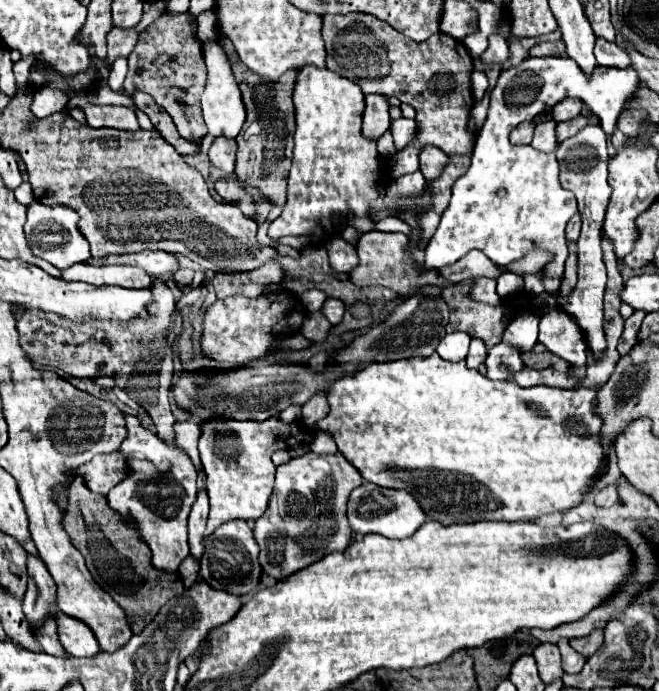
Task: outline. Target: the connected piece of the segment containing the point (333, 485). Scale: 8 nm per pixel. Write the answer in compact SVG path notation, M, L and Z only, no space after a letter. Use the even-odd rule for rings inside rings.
M314 453L278 465L268 511L254 521L254 539L260 545L260 565L264 573L274 579L284 579L332 551L346 549L352 539L346 521L346 499L360 483L364 483L364 479L340 453L336 453L336 471L328 459L318 459Z

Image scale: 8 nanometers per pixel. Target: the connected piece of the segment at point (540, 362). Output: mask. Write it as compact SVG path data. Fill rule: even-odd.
M530 351L530 353L524 353L522 361L524 361L526 367L532 367L532 369L552 367L552 369L556 369L560 373L566 373L568 367L570 367L562 357L558 357L558 355L550 353L550 351Z

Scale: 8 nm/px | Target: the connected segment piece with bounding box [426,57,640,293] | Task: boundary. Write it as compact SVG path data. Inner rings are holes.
M528 57L520 67L506 69L490 93L488 119L478 135L478 141L474 143L470 169L452 187L452 199L450 199L446 211L442 213L442 221L440 221L436 233L432 235L430 243L426 245L426 267L440 269L444 265L456 263L470 249L480 249L494 263L512 263L512 261L522 259L532 249L542 249L542 251L554 253L554 257L540 269L538 277L548 293L558 293L562 273L564 273L564 261L568 257L564 229L566 229L566 223L570 221L570 217L576 213L576 197L574 197L574 193L568 193L566 189L560 187L558 161L556 161L554 153L540 153L540 151L532 149L530 145L510 145L508 135L520 122L532 121L546 107L552 107L566 97L582 99L592 109L592 113L596 113L602 119L602 129L608 135L612 135L620 111L624 109L626 101L630 101L634 97L638 85L640 85L640 79L632 67L600 69L600 65L596 65L592 75L588 77L582 73L580 65L576 65L572 59L564 59L564 57Z

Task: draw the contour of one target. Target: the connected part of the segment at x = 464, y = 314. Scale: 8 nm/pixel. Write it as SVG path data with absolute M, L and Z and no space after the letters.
M462 283L452 289L444 289L442 297L450 307L448 331L464 331L470 337L482 339L486 347L494 347L496 343L500 343L504 333L504 327L500 323L504 315L502 305L492 307L472 301L468 297L468 287Z

